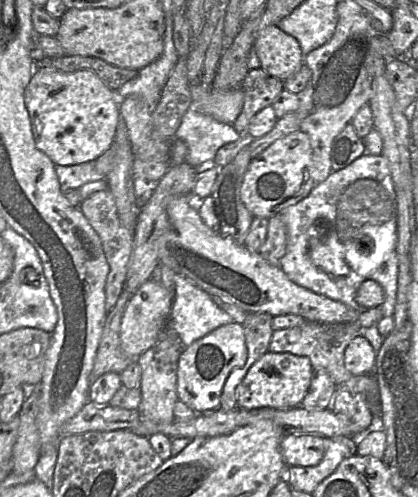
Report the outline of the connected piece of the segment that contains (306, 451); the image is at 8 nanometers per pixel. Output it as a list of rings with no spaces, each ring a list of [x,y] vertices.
[[[285,433],[280,452],[287,466],[316,466],[322,460],[324,437],[307,433]]]

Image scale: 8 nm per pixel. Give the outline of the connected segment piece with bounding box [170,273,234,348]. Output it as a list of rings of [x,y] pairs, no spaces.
[[[175,273],[175,294],[170,325],[179,334],[184,348],[214,329],[234,323],[211,295],[181,274]]]

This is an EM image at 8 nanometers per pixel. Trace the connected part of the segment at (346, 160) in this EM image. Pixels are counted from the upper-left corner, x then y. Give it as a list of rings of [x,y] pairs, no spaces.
[[[351,123],[345,125],[334,138],[331,147],[331,166],[338,171],[351,164],[366,152],[363,140]]]

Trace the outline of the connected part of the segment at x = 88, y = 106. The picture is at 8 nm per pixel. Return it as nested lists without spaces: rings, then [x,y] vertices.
[[[37,67],[24,92],[36,147],[55,165],[78,165],[96,160],[113,144],[121,115],[116,92],[93,71],[62,72]]]

